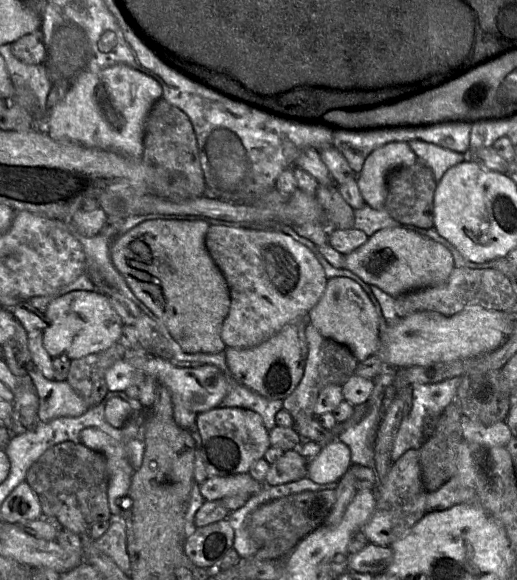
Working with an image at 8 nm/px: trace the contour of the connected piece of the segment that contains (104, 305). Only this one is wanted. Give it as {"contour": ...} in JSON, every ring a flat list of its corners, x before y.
{"contour":[[96,290,61,295,48,305,44,314,47,327,43,330,43,345,52,358,65,355,73,360,106,350,118,342,124,325,107,296]]}

